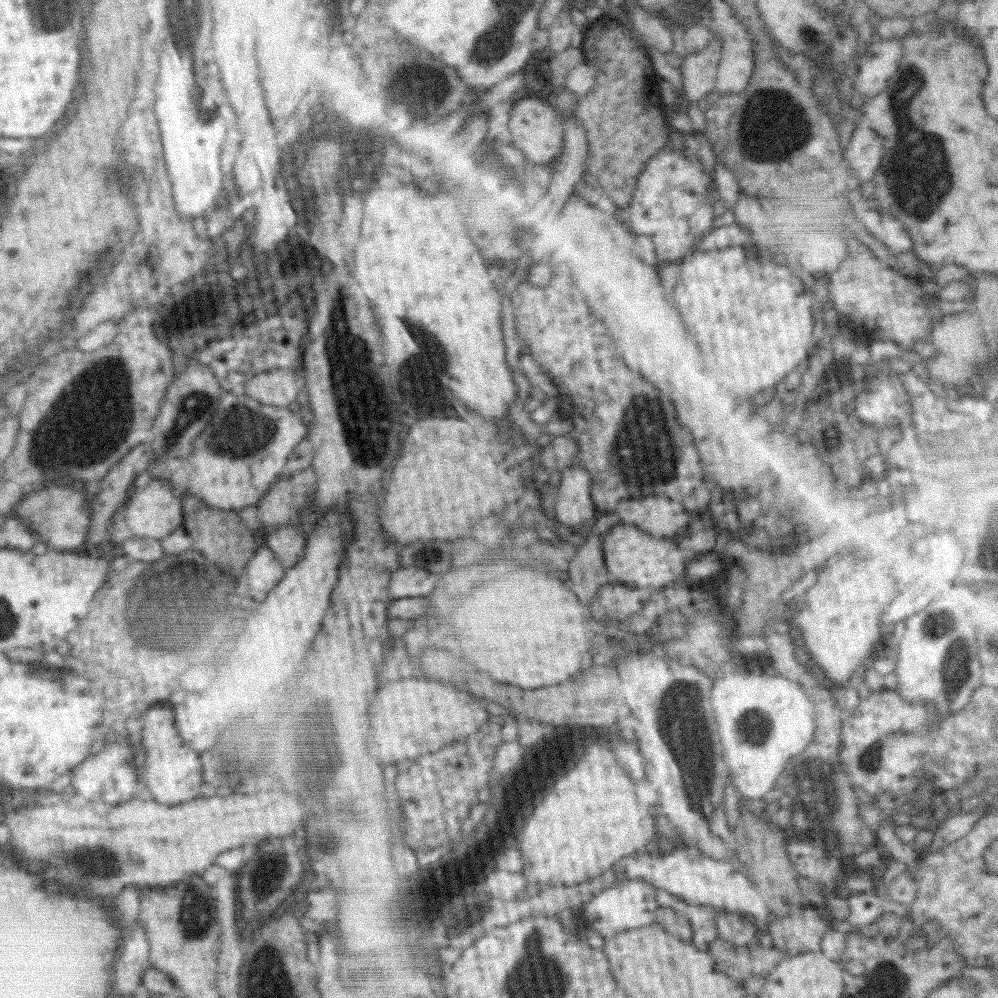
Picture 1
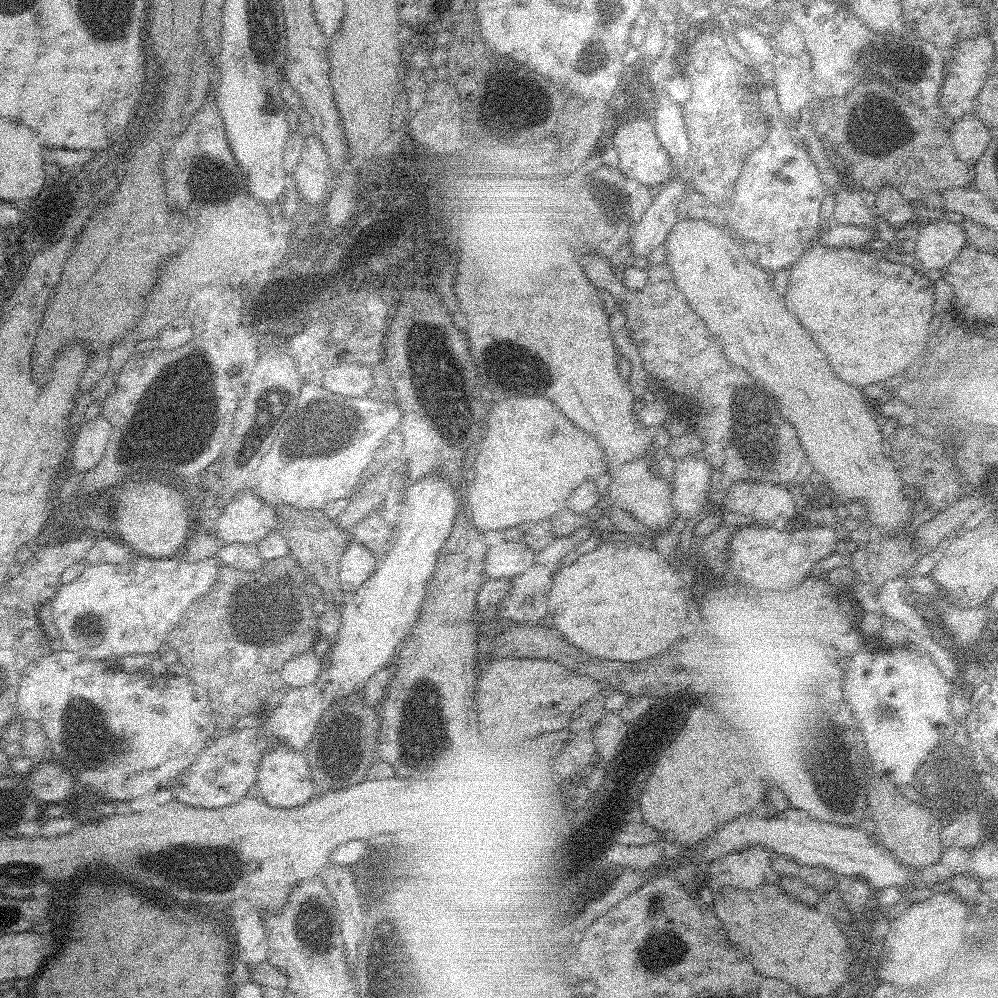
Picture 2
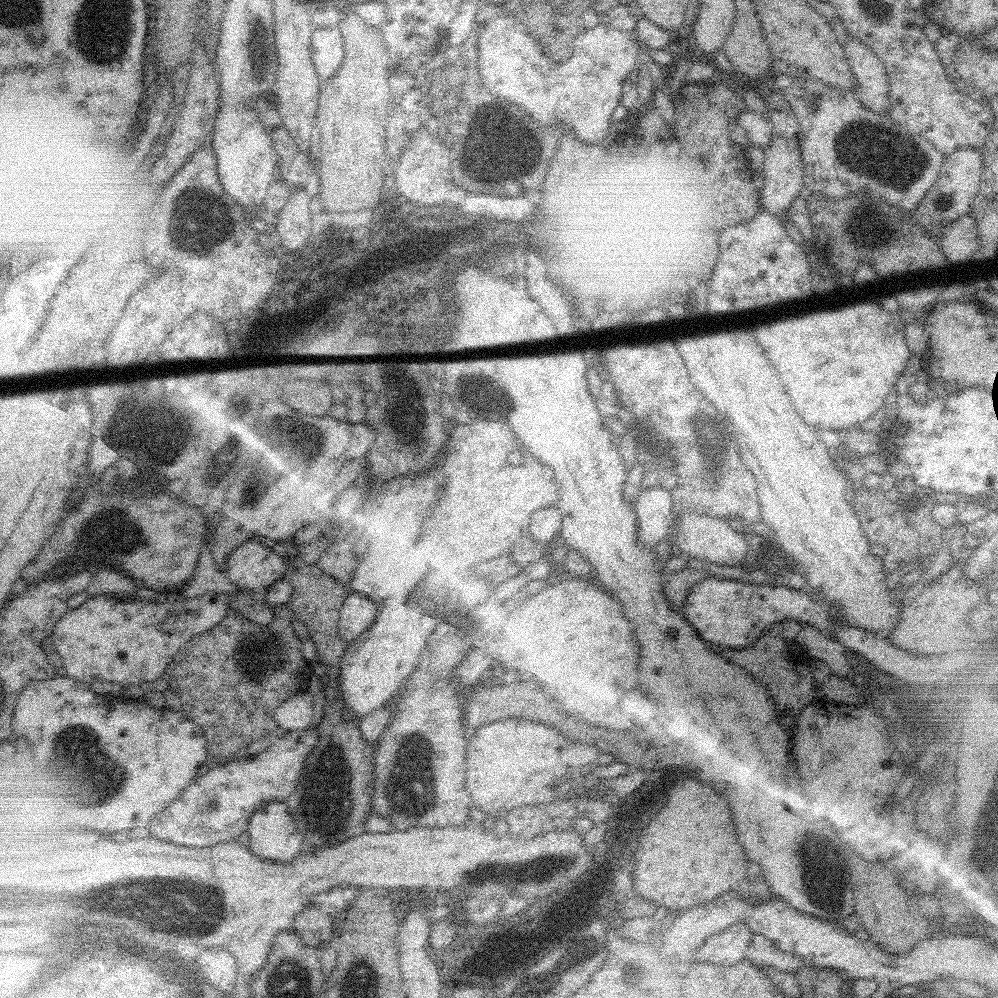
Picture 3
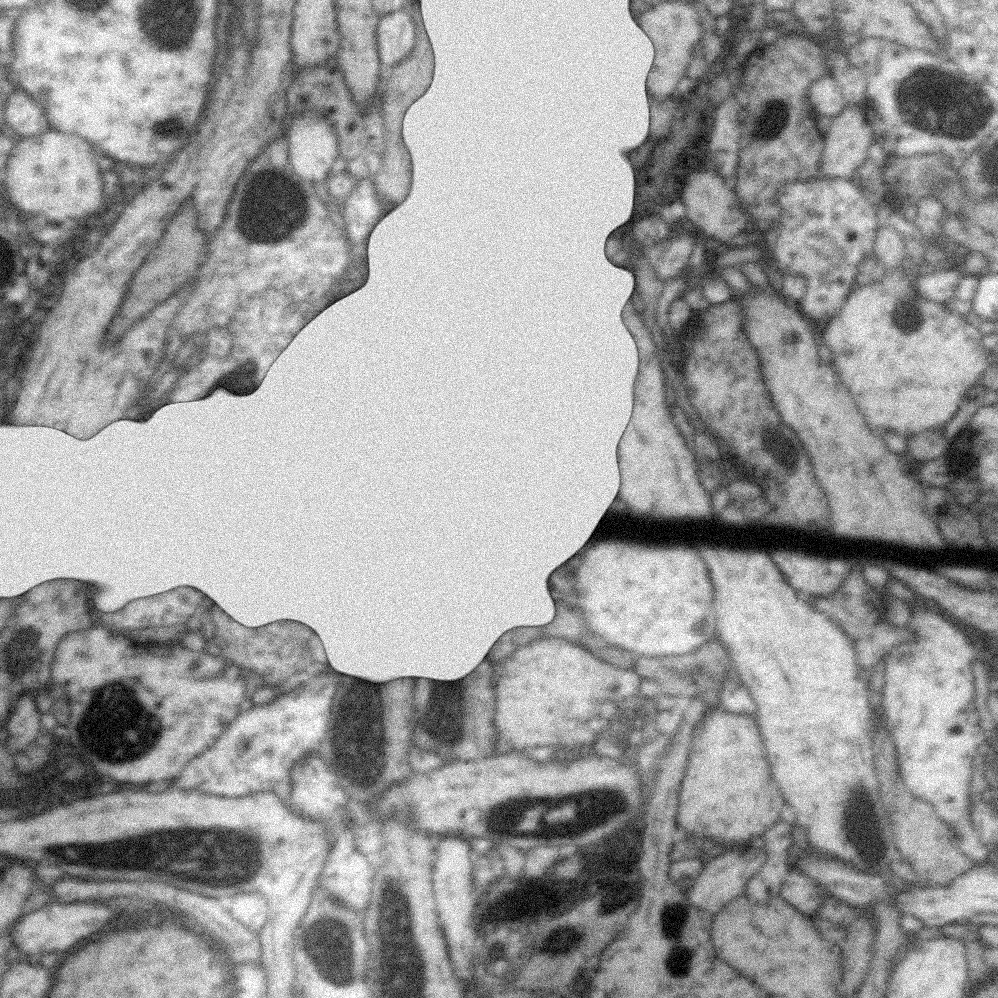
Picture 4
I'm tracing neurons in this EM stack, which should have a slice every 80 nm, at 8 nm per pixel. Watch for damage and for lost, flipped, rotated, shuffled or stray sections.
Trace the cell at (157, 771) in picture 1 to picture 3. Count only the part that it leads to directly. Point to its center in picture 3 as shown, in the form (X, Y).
(275, 838)

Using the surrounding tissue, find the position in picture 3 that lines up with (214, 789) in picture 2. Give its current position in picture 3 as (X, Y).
(199, 827)

